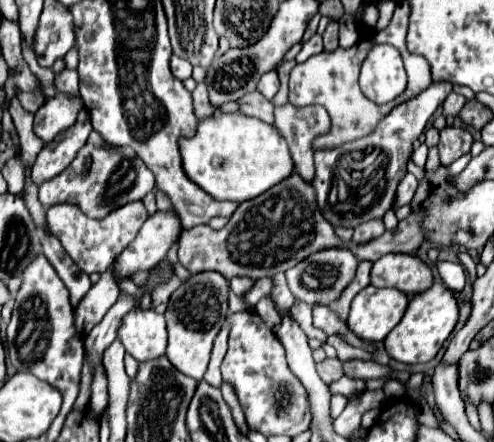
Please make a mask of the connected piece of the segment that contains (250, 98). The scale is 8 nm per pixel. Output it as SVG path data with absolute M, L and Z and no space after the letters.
M252 91L252 93L244 95L244 97L240 97L236 103L238 103L238 113L242 113L242 115L256 117L256 119L260 119L264 123L272 123L272 119L274 119L272 101L264 99L264 95L260 95L258 91Z

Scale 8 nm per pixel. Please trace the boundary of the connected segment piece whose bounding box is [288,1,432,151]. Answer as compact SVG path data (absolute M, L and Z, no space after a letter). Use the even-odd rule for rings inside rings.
M400 1L396 5L396 11L394 11L394 17L390 21L388 27L384 31L378 31L374 33L370 39L362 39L358 41L354 47L348 47L348 49L342 49L338 47L336 51L328 53L328 51L322 51L318 55L312 55L308 61L304 63L298 63L292 73L290 73L290 93L288 93L288 101L296 107L302 107L302 105L322 105L328 115L330 115L330 131L324 133L324 135L318 135L312 143L312 149L314 151L320 151L320 149L334 149L334 147L340 147L348 141L354 141L354 139L362 139L366 135L370 135L376 125L394 109L398 107L400 103L412 99L414 95L420 95L420 91L424 91L430 83L432 83L432 77L430 77L430 71L428 71L428 61L426 59L420 59L418 55L412 55L408 53L406 49L406 27L408 27L408 1ZM380 43L388 43L388 45L394 45L402 51L402 59L404 59L404 67L406 67L406 73L408 73L408 85L404 89L404 93L400 97L396 97L396 101L392 103L386 103L386 105L376 105L372 103L368 97L362 95L360 91L360 85L358 85L358 65L362 63L362 59L366 57L366 53L374 47L374 45L380 45Z

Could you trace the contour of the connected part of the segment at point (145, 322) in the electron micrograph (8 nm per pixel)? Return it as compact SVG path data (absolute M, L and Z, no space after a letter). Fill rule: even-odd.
M134 307L122 319L118 339L136 361L148 361L164 355L166 349L166 321L156 311Z

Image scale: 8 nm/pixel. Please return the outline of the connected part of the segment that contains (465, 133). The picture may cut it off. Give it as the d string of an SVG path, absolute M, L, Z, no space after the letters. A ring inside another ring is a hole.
M462 127L442 129L440 131L440 143L438 143L442 165L450 165L458 157L470 153L472 143L474 143L474 139L472 139L468 129L462 129Z

